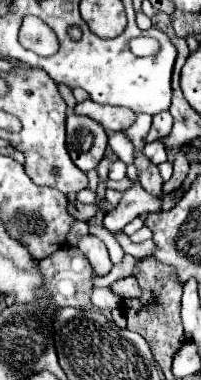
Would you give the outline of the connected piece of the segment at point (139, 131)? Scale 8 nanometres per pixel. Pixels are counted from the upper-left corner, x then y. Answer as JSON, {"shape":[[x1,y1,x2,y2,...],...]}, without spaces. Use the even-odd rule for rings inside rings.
{"shape":[[137,113,135,123,133,123,129,129,125,129,125,135,133,141,135,151,143,151,143,137,145,137,145,135,149,133,149,129,151,129,151,119,153,119,153,117,149,117,149,115]]}

